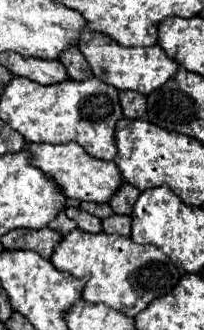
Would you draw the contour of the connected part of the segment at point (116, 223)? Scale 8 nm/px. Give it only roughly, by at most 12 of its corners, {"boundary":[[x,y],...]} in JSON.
{"boundary":[[112,215],[102,221],[104,233],[130,235],[130,217]]}

